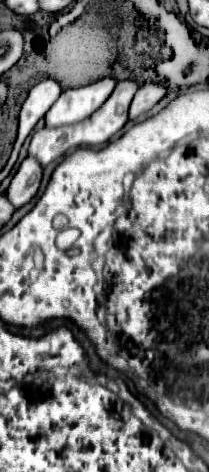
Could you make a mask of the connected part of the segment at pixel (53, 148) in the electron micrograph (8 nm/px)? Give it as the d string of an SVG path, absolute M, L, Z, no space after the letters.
M120 81L116 85L116 89L112 91L112 95L108 97L108 101L96 111L92 113L92 117L88 117L88 121L80 121L78 125L66 125L66 127L56 127L56 129L50 129L50 127L44 127L40 131L36 131L32 135L32 141L30 141L30 155L34 155L44 167L48 163L52 163L54 159L62 157L66 151L70 149L78 149L78 147L92 147L92 145L102 145L106 141L110 141L128 121L128 109L130 109L130 101L134 97L134 93L138 91L138 85L136 81Z

